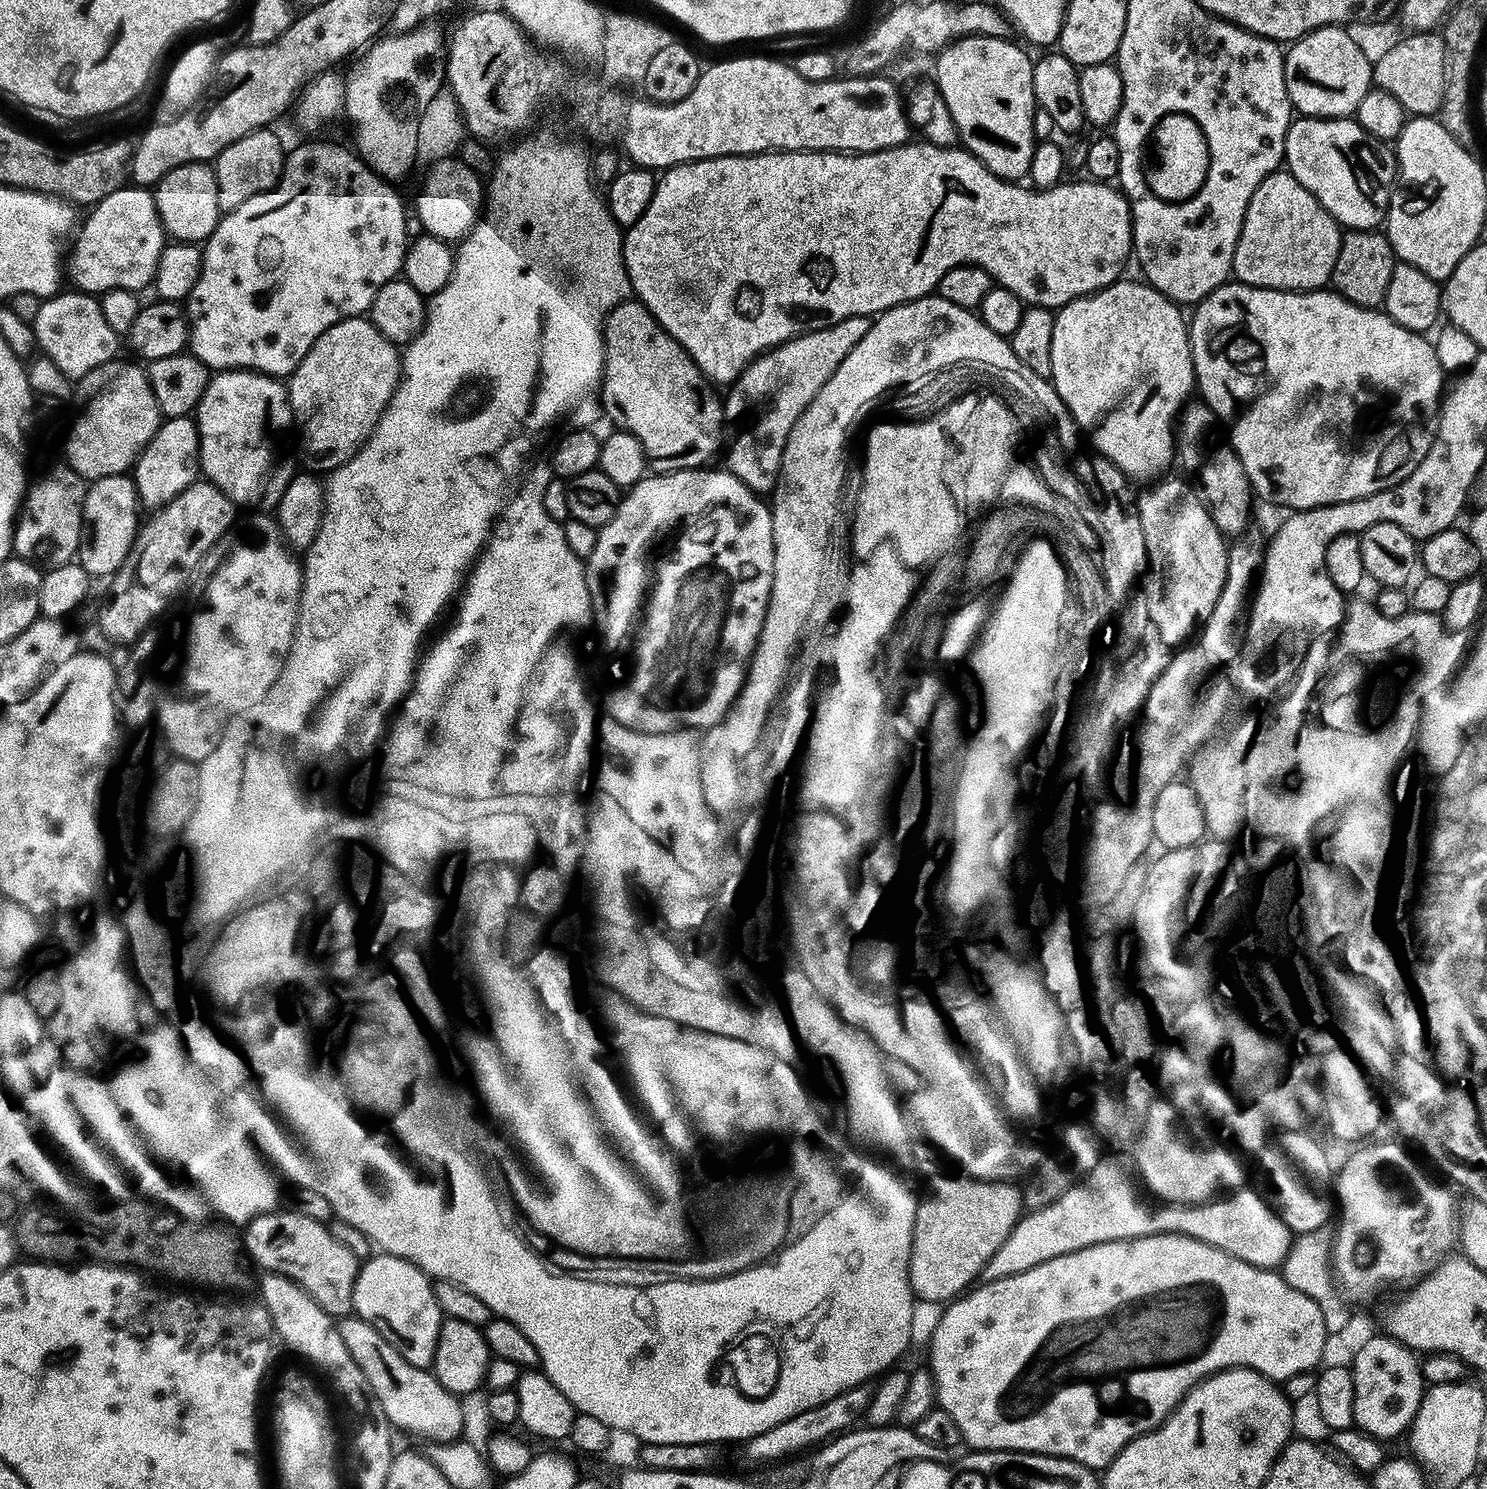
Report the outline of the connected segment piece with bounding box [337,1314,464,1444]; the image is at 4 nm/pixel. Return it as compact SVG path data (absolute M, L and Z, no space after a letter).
M349 1314L337 1321L342 1342L372 1390L379 1411L395 1429L406 1430L429 1443L449 1444L463 1435L461 1399L446 1390L429 1369L406 1362L396 1349L360 1317Z

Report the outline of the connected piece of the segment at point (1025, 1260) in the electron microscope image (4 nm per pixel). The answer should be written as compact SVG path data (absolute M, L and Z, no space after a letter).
M1101 1156L1094 1167L1060 1196L1048 1204L1033 1207L1033 1212L1025 1211L1021 1215L1006 1242L1002 1242L994 1258L986 1262L983 1279L990 1281L1010 1274L1022 1274L1022 1270L1031 1270L1042 1262L1050 1262L1050 1258L1077 1252L1086 1246L1133 1240L1158 1232L1173 1232L1206 1242L1259 1268L1280 1266L1291 1248L1293 1232L1285 1226L1271 1203L1259 1191L1251 1192L1248 1186L1241 1186L1225 1195L1228 1196L1225 1200L1213 1198L1203 1204L1147 1204L1139 1191L1138 1172L1133 1161L1131 1164L1124 1156Z

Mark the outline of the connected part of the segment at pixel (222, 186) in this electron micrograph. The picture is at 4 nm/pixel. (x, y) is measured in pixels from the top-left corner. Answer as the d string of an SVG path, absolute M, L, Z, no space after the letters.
M271 127L256 128L250 134L238 138L238 142L230 142L230 146L226 146L226 150L216 156L214 167L221 213L238 210L246 198L254 198L254 194L262 194L280 181L284 173L286 147L272 131Z

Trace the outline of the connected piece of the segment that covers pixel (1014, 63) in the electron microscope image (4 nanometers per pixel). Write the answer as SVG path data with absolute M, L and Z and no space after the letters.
M965 36L952 41L935 57L937 60L934 83L952 115L959 143L978 157L995 176L1000 176L1003 180L1020 182L1029 175L1031 156L1038 143L1036 136L1038 105L1032 85L1033 57L1031 55L1028 57L1018 45L1010 41L1011 39L1007 37L998 36Z

